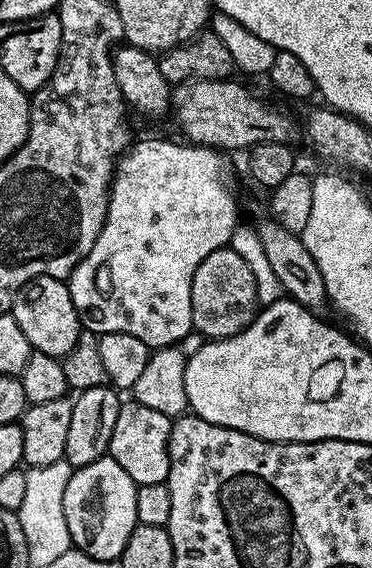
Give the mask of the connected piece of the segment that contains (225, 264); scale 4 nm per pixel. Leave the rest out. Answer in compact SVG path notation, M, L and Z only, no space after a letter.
M223 248L204 256L196 276L192 276L192 320L197 333L207 334L210 340L232 338L241 334L256 317L259 305L256 280L252 268L235 250Z

